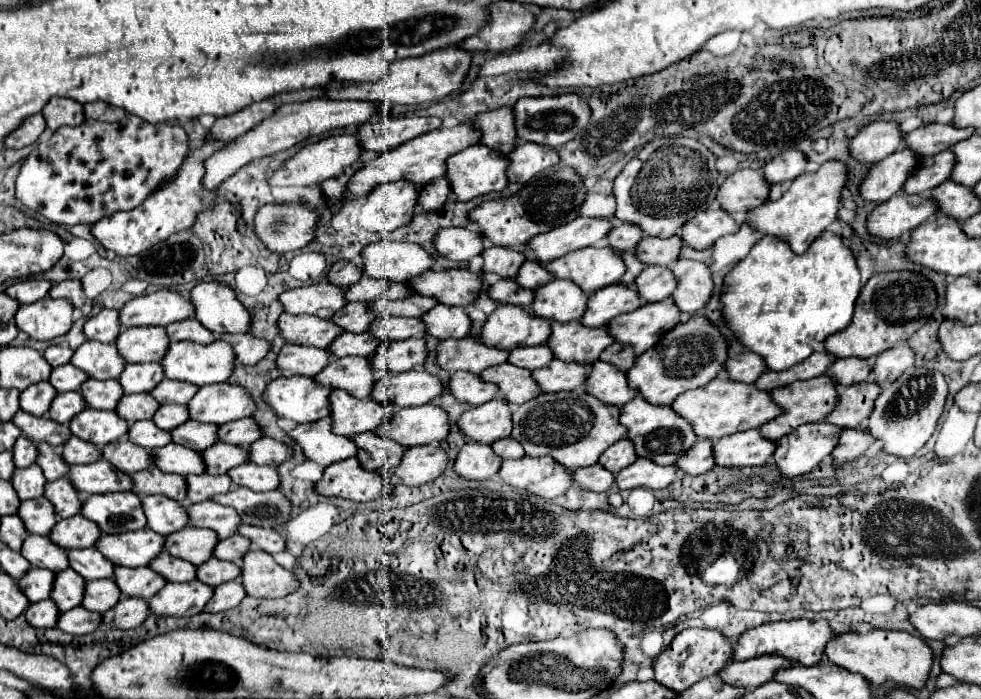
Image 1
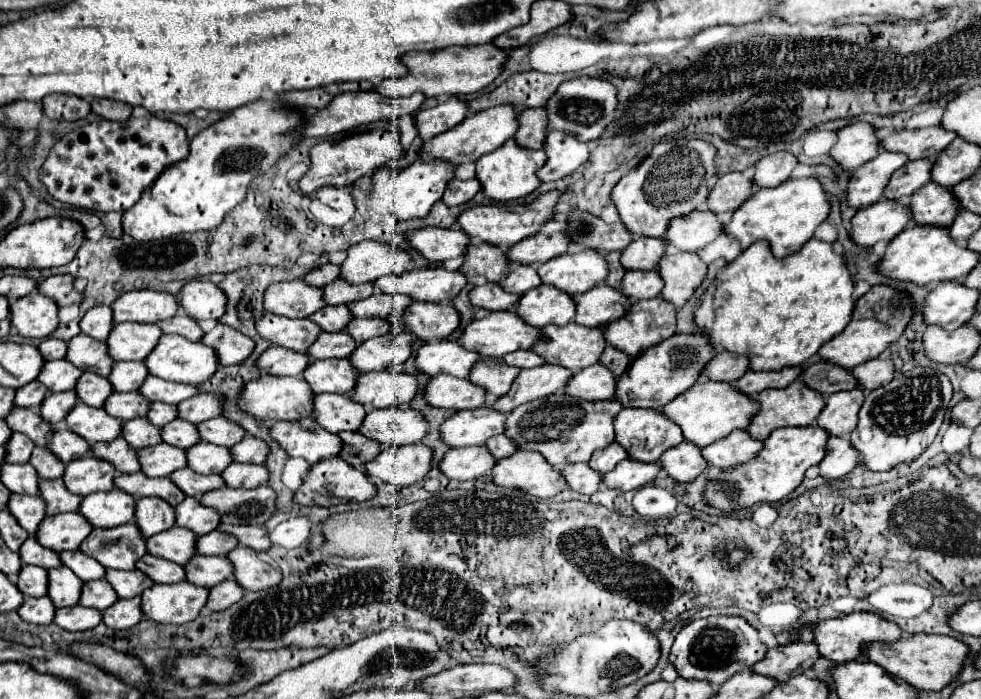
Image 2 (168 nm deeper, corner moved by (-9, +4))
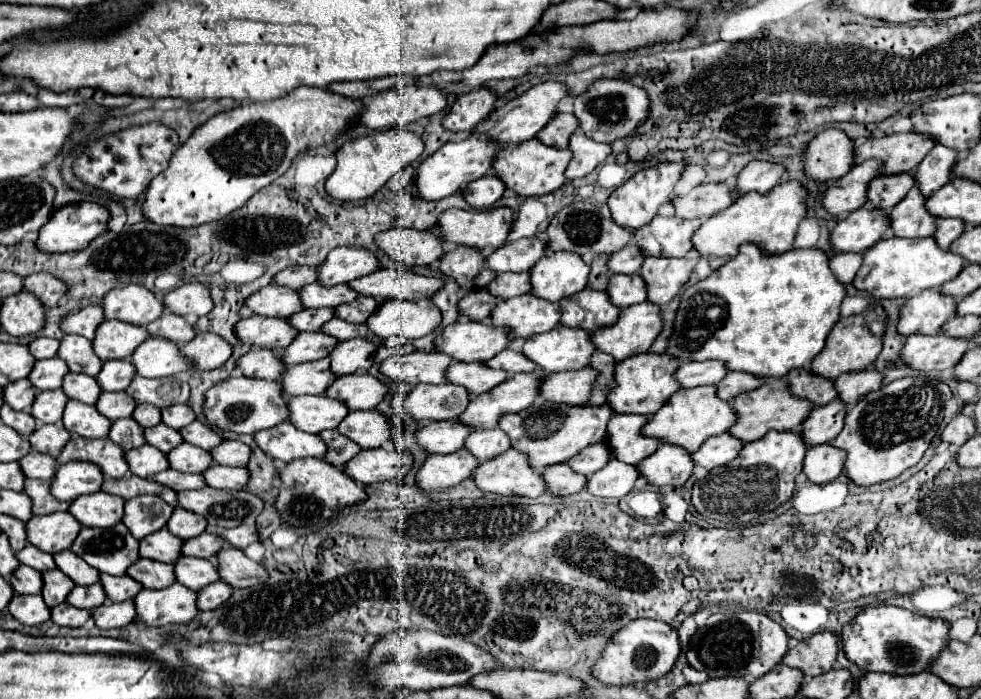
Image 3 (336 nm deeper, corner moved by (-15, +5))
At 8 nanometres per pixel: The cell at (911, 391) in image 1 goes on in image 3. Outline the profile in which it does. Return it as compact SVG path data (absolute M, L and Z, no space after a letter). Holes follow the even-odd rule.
M923 372L905 376L863 396L849 408L845 428L831 442L833 446L847 450L847 478L859 486L873 486L897 478L903 470L915 466L923 458L925 448L929 448L939 434L945 402L951 400L951 396L953 392L945 382Z

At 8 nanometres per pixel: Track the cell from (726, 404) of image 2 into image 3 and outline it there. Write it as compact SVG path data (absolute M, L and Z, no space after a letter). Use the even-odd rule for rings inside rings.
M697 386L697 388L681 388L667 400L667 404L649 418L649 424L643 428L643 434L655 438L667 438L671 444L685 446L687 452L699 450L699 446L711 438L729 432L729 428L737 422L737 414L729 402L723 402L717 396L715 386Z

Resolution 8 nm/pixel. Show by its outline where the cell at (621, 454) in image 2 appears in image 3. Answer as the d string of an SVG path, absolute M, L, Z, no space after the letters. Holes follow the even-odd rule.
M599 442L597 446L587 446L587 450L581 450L575 458L571 458L567 464L581 474L595 474L597 470L601 470L609 460L613 458L611 448L607 446L607 442Z

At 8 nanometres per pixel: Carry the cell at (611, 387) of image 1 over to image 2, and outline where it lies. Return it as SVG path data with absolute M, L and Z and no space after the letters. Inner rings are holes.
M595 363L593 367L585 367L573 373L565 385L565 393L585 401L611 399L615 395L615 379L607 367Z

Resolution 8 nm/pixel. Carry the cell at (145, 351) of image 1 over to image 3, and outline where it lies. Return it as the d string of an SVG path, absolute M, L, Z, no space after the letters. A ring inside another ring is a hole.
M105 320L99 326L97 336L93 340L93 350L101 360L115 360L115 358L131 358L135 348L149 338L145 328L131 326L127 322Z

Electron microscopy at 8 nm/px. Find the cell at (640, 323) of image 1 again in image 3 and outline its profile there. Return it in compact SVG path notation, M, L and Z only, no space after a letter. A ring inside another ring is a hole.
M639 302L621 312L619 320L603 330L595 330L595 348L611 354L617 362L647 352L663 330L661 308L653 302Z

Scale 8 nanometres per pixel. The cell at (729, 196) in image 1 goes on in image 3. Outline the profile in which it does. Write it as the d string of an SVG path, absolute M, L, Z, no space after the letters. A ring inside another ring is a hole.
M701 184L693 188L685 196L675 196L671 204L677 210L679 218L711 218L711 214L717 214L731 206L737 200L737 192L727 184Z

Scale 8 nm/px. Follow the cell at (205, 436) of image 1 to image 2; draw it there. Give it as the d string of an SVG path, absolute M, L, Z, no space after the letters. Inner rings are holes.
M175 419L175 421L167 423L159 431L161 431L161 439L165 443L169 443L173 447L179 447L179 449L187 449L187 447L201 441L197 437L197 427L193 423L185 423L181 419Z

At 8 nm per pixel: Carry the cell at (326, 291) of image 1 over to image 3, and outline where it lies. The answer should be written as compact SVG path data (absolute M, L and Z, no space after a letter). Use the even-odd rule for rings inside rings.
M269 284L247 298L247 308L259 316L283 316L289 318L303 310L303 302L297 290L287 286Z

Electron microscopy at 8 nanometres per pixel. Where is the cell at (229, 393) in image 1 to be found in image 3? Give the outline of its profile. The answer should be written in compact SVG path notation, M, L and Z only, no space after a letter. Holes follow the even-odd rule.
M189 404L169 406L161 414L163 414L163 424L167 424L167 426L171 426L175 430L181 430L183 426L187 426L187 424L191 424L195 420L195 412L191 410Z

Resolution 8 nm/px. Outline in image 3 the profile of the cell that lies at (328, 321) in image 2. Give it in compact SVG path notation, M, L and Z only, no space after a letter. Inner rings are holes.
M309 308L303 310L303 314L293 314L289 322L299 330L299 332L319 332L325 322L335 318L333 308Z

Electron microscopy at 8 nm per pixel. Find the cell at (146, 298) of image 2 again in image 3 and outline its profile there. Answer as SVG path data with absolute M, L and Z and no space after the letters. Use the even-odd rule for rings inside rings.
M129 284L111 290L103 300L103 310L107 318L129 322L135 326L147 326L165 312L165 304L147 288L139 284Z

